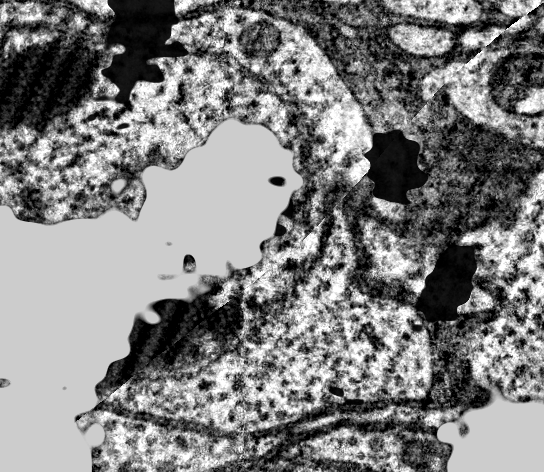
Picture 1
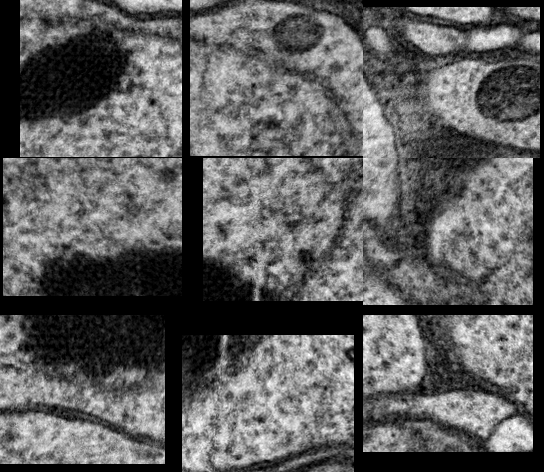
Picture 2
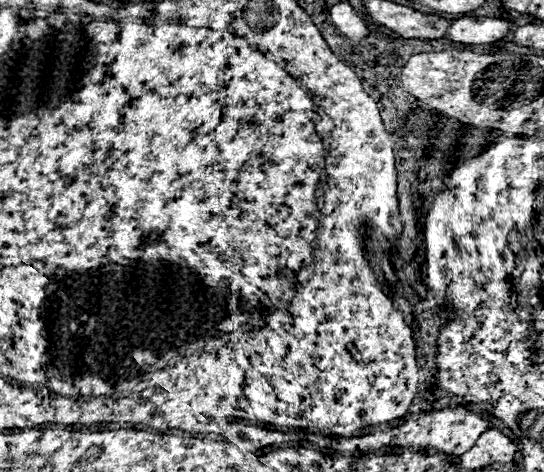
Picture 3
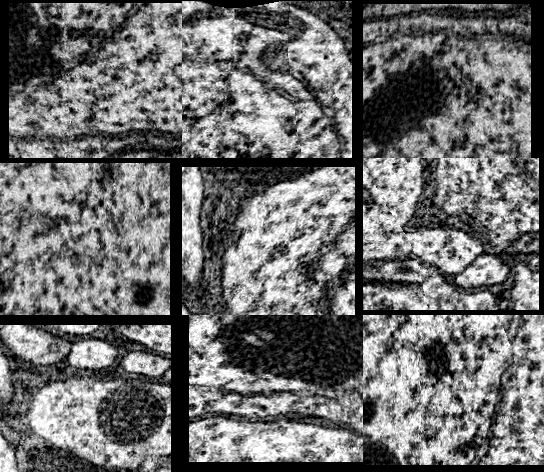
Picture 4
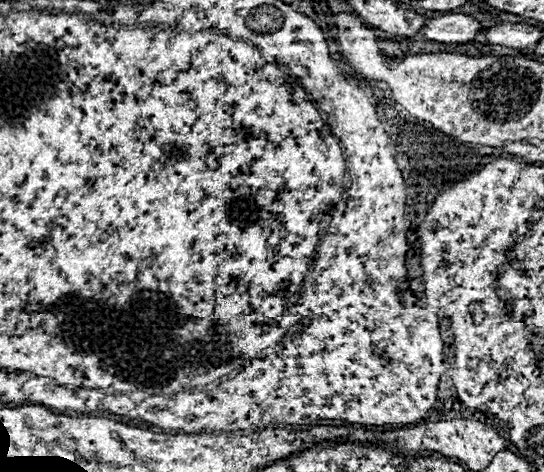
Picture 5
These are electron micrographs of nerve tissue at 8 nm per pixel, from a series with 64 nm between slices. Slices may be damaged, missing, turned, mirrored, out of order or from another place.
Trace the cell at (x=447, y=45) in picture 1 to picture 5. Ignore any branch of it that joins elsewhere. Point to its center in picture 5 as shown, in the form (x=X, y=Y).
(x=382, y=14)

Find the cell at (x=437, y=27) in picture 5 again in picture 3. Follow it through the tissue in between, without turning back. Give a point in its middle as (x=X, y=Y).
(x=469, y=31)

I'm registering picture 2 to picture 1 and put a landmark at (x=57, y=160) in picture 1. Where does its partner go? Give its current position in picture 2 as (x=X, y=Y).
(x=81, y=152)

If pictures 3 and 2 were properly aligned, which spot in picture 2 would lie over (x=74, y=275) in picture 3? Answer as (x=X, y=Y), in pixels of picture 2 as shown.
(x=97, y=264)

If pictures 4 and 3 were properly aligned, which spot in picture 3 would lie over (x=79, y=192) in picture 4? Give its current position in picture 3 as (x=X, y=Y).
(x=67, y=172)

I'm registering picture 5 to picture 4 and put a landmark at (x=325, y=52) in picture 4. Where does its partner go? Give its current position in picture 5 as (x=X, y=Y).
(x=304, y=44)

